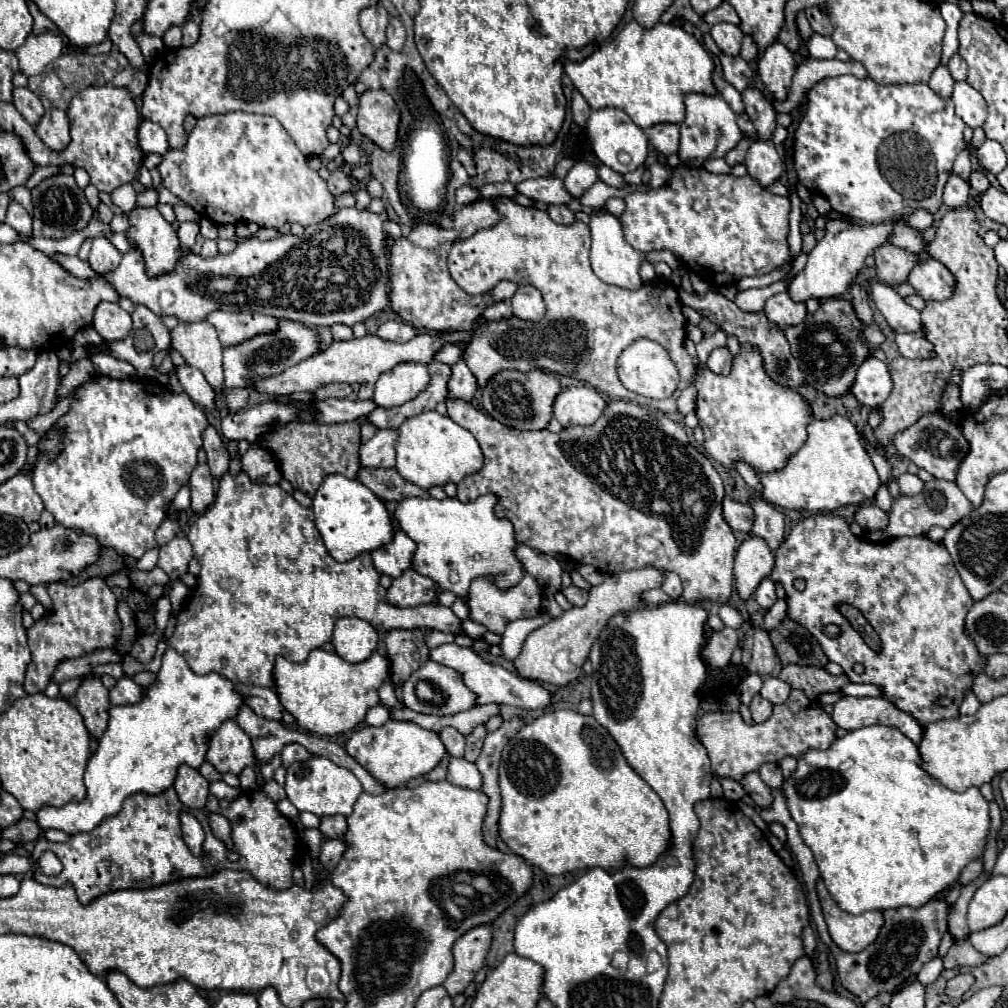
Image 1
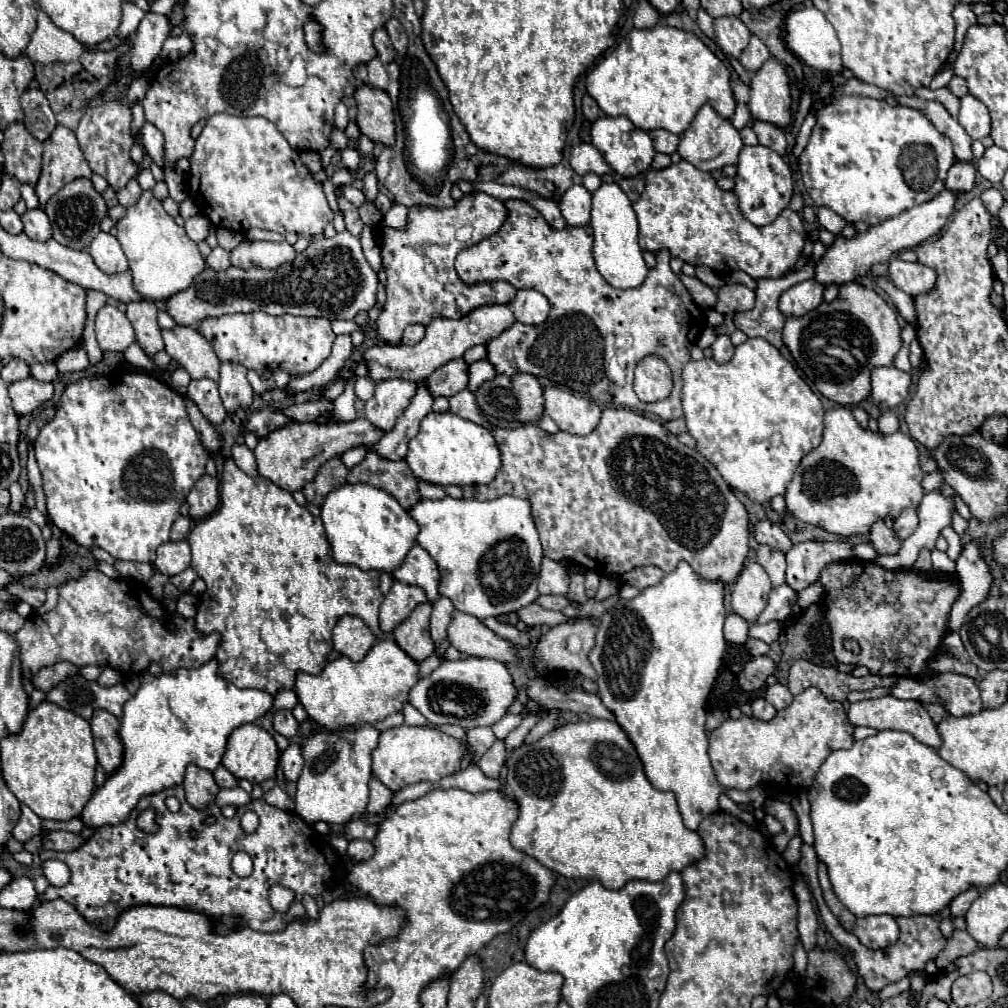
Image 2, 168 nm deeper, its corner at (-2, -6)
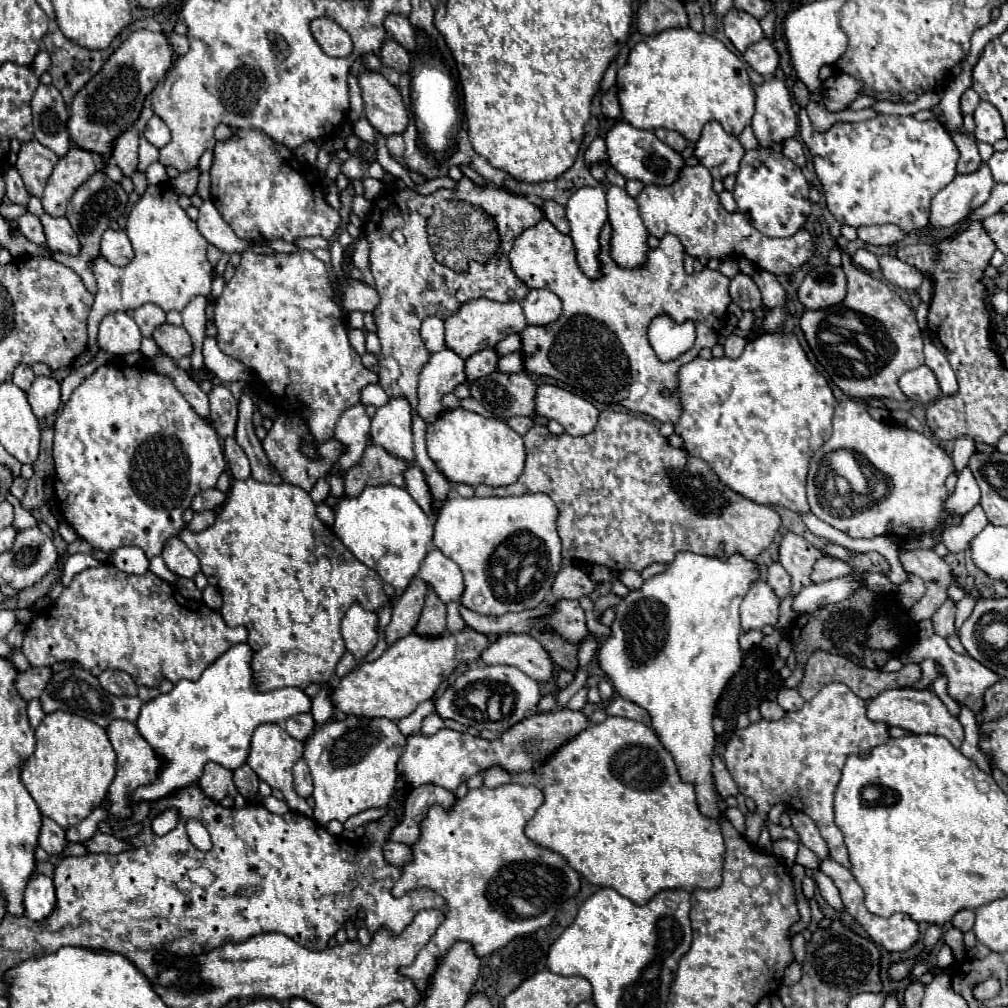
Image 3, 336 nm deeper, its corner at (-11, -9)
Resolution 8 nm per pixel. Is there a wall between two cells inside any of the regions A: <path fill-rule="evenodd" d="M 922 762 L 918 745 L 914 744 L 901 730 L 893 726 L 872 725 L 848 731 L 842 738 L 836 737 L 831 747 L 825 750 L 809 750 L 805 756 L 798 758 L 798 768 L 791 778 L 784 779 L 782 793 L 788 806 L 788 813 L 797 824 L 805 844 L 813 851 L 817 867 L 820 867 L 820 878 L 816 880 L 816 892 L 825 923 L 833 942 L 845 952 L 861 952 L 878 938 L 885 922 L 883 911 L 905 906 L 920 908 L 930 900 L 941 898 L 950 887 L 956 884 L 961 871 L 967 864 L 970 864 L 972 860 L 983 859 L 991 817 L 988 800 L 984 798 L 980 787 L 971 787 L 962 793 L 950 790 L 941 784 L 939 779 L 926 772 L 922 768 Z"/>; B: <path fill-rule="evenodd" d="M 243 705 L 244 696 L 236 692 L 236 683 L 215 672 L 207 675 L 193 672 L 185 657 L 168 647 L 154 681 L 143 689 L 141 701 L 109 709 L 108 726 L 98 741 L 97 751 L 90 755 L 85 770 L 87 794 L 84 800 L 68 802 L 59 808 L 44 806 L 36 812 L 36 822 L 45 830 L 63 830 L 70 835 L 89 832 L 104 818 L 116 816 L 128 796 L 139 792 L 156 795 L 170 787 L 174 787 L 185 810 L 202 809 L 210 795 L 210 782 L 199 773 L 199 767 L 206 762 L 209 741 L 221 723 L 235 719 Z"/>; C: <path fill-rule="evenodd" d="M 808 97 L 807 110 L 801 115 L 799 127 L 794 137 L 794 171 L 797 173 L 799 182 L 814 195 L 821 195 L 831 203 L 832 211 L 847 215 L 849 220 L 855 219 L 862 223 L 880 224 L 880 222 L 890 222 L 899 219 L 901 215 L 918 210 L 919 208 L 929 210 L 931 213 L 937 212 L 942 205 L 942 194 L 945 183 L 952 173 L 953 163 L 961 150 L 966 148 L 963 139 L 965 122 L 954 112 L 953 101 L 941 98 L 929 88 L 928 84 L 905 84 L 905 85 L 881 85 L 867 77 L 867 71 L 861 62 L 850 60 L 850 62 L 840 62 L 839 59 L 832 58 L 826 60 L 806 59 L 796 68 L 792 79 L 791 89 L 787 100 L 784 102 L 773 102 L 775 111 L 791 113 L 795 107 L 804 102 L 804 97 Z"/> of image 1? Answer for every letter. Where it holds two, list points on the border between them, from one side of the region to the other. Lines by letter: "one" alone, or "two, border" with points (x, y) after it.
A: two, border (821, 876), (832, 899), (848, 913), (858, 914), (870, 910), (882, 911)
B: two, border (198, 769), (183, 763), (177, 769), (172, 786)
C: two, border (867, 78), (857, 77), (851, 73), (823, 77), (808, 90), (807, 95)

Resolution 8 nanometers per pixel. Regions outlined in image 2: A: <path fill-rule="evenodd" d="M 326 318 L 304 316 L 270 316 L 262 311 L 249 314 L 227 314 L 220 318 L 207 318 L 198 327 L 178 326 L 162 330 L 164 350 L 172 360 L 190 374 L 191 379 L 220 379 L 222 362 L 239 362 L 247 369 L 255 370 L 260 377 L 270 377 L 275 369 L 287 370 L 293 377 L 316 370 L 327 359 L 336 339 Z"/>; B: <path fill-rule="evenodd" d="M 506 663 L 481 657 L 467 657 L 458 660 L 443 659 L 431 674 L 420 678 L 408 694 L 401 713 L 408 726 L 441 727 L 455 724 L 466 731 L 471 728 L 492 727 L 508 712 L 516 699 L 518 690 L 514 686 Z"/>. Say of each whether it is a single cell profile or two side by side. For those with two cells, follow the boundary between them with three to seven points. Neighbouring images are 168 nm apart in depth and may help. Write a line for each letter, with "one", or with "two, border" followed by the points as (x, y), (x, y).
A: two, border (197, 328), (212, 345), (216, 356), (221, 362)
B: two, border (408, 702), (420, 713), (428, 724)

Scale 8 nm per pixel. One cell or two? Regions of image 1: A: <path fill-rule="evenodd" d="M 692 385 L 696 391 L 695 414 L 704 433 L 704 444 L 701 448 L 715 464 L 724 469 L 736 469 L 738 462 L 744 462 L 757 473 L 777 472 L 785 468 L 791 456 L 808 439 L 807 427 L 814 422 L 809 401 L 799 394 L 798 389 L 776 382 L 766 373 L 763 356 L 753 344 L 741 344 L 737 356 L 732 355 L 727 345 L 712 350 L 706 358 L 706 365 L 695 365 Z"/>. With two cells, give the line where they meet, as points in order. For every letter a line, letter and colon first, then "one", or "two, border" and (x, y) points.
A: two, border (734, 356), (729, 370), (724, 374), (717, 373), (705, 365)

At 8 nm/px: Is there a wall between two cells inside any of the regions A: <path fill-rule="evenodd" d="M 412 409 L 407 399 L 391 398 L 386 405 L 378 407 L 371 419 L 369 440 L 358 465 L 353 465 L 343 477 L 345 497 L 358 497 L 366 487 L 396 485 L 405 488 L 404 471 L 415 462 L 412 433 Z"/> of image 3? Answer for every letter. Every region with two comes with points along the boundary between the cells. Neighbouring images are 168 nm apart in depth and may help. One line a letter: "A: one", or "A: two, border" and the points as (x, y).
A: two, border (370, 443), (378, 444), (394, 456), (408, 460), (411, 463)

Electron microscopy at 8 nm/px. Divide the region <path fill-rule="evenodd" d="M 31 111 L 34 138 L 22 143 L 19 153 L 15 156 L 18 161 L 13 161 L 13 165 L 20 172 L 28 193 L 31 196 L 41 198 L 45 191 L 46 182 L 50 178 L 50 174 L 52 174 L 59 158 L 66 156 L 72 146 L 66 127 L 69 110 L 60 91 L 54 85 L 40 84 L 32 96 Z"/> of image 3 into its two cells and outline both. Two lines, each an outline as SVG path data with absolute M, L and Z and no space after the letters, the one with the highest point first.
M40 84L31 102L34 138L62 158L71 148L68 136L68 106L60 91L51 84Z
M33 138L22 143L15 159L18 161L13 161L13 165L20 172L28 193L41 198L45 191L46 182L57 165L59 157L51 149L44 147Z

